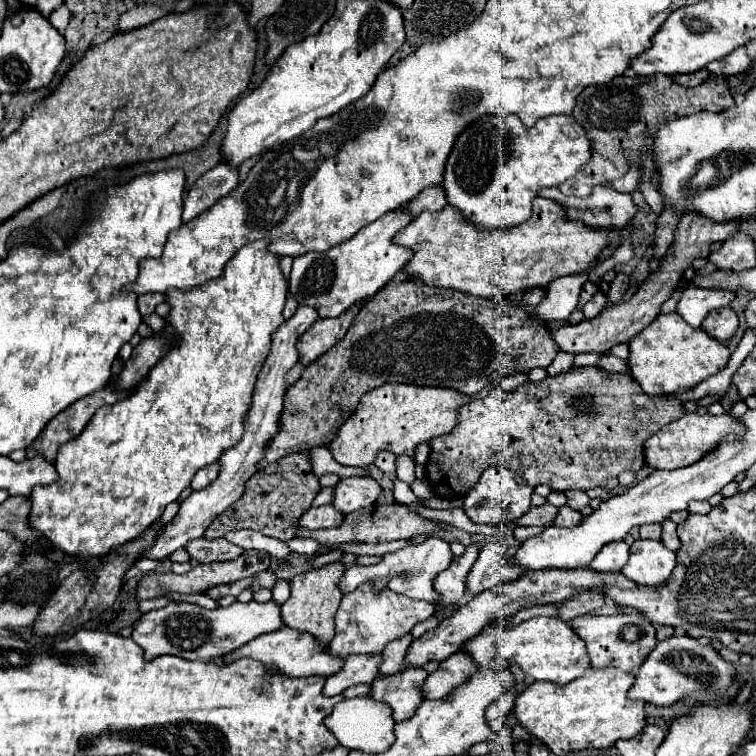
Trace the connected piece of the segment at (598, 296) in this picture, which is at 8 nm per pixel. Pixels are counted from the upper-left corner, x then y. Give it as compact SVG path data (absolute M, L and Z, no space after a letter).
M596 290L594 296L592 296L592 300L584 306L584 316L586 316L586 318L594 318L594 316L598 316L598 314L606 308L606 304L608 304L608 300L606 300L604 292Z

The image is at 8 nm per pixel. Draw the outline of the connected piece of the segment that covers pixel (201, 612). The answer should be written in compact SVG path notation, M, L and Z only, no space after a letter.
M234 602L228 608L228 616L230 616L230 626L220 626L222 620L226 620L226 610L218 608L218 610L206 610L198 604L168 604L166 608L160 610L152 610L148 614L144 614L132 630L132 640L144 648L144 658L146 660L154 660L162 654L172 654L184 660L212 660L218 656L224 656L232 650L238 650L240 646L244 646L246 642L250 642L252 638L278 630L282 628L282 616L280 616L280 606L274 602Z

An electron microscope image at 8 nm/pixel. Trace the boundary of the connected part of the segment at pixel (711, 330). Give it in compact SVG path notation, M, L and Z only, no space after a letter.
M722 308L716 312L710 312L706 320L702 322L702 330L710 334L718 342L728 342L738 328L738 318L732 308Z

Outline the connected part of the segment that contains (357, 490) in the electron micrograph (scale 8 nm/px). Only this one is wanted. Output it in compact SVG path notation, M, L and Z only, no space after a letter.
M344 478L334 488L332 506L342 514L350 514L374 504L380 492L382 488L374 478Z

